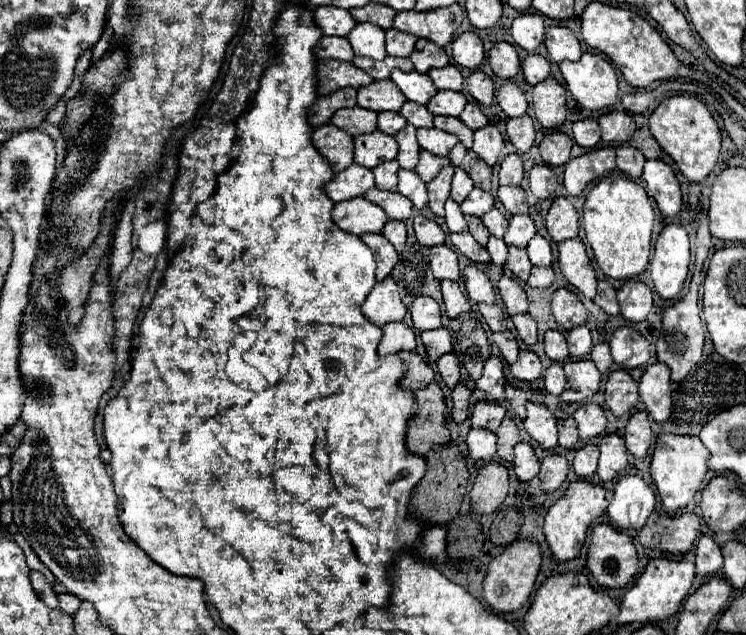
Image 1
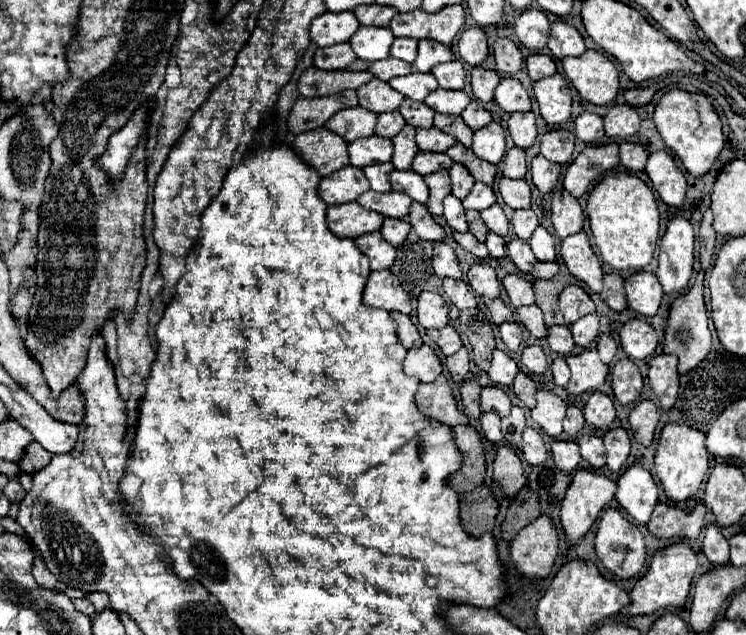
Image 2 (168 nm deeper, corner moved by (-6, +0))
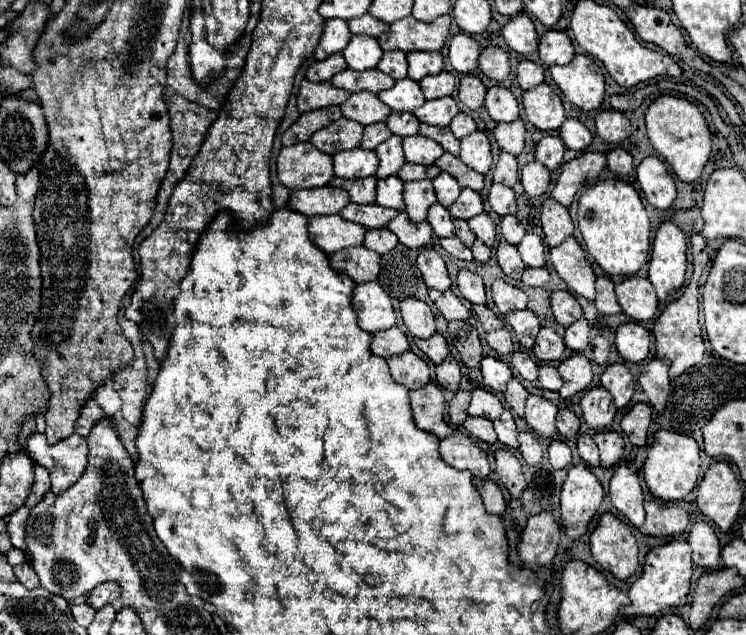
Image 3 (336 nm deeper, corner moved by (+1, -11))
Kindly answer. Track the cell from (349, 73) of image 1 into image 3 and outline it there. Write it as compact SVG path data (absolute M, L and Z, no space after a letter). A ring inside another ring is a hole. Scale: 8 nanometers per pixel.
M308 79L302 81L298 91L298 111L314 111L330 105L342 105L350 97L350 91L336 89L332 83L312 83Z

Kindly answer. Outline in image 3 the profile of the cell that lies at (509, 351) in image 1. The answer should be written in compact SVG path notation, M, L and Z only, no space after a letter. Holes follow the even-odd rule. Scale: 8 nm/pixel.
M504 327L504 329L498 329L498 331L490 331L486 335L486 341L488 345L500 355L500 357L506 357L512 353L512 335L510 331Z

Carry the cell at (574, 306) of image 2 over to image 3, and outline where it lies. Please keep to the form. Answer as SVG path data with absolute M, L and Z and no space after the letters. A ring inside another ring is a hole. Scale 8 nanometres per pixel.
M556 291L556 293L552 293L550 305L552 305L552 313L554 313L556 323L562 325L562 327L570 327L574 321L578 321L582 317L580 303L568 291Z

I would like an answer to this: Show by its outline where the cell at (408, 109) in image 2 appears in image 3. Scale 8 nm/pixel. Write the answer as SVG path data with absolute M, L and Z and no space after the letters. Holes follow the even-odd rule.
M392 111L386 125L394 135L400 137L414 137L418 135L420 129L420 121L416 119L414 113L400 113L400 111Z

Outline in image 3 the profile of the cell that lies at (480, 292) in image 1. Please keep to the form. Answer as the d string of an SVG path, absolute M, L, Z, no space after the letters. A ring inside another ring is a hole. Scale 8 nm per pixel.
M460 271L458 279L456 279L458 291L464 299L468 299L470 303L478 303L478 305L486 305L486 291L484 291L484 283L482 279L472 273L472 271Z

